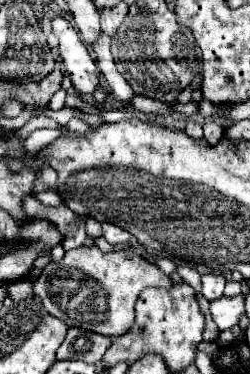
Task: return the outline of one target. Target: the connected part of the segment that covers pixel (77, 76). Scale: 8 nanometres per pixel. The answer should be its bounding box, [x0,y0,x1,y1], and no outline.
[52,17,100,91]

